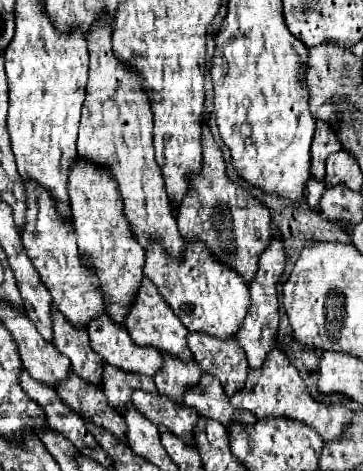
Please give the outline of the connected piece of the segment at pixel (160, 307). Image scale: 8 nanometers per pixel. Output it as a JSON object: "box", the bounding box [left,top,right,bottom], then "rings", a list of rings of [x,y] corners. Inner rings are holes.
{"box":[125,279,193,363],"rings":[[[145,279],[145,283],[141,285],[141,295],[137,295],[137,303],[133,305],[133,311],[129,313],[129,319],[125,319],[125,329],[129,331],[133,343],[141,347],[155,347],[157,351],[161,353],[165,351],[167,355],[173,355],[185,363],[193,359],[193,353],[187,347],[189,331],[185,331],[183,323],[173,315],[171,307],[161,299],[157,287],[153,287],[149,279]]]}

